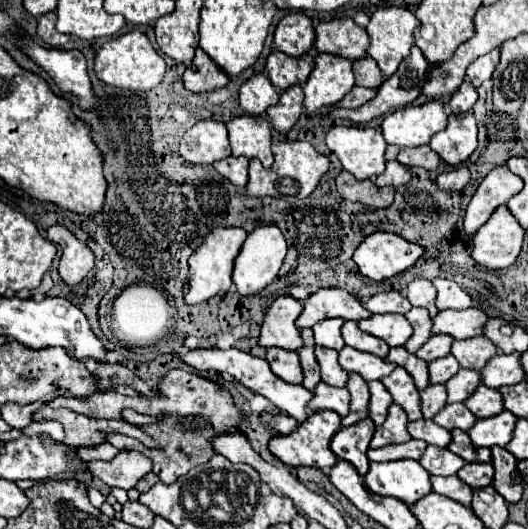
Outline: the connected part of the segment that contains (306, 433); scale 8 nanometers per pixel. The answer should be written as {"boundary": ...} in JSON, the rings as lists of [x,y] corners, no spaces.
{"boundary":[[[318,411],[310,415],[304,423],[300,423],[292,433],[288,435],[276,435],[270,439],[268,449],[274,457],[278,457],[286,465],[308,465],[308,467],[318,467],[322,471],[328,471],[336,463],[336,455],[330,449],[332,435],[340,429],[340,415],[334,411]]]}

